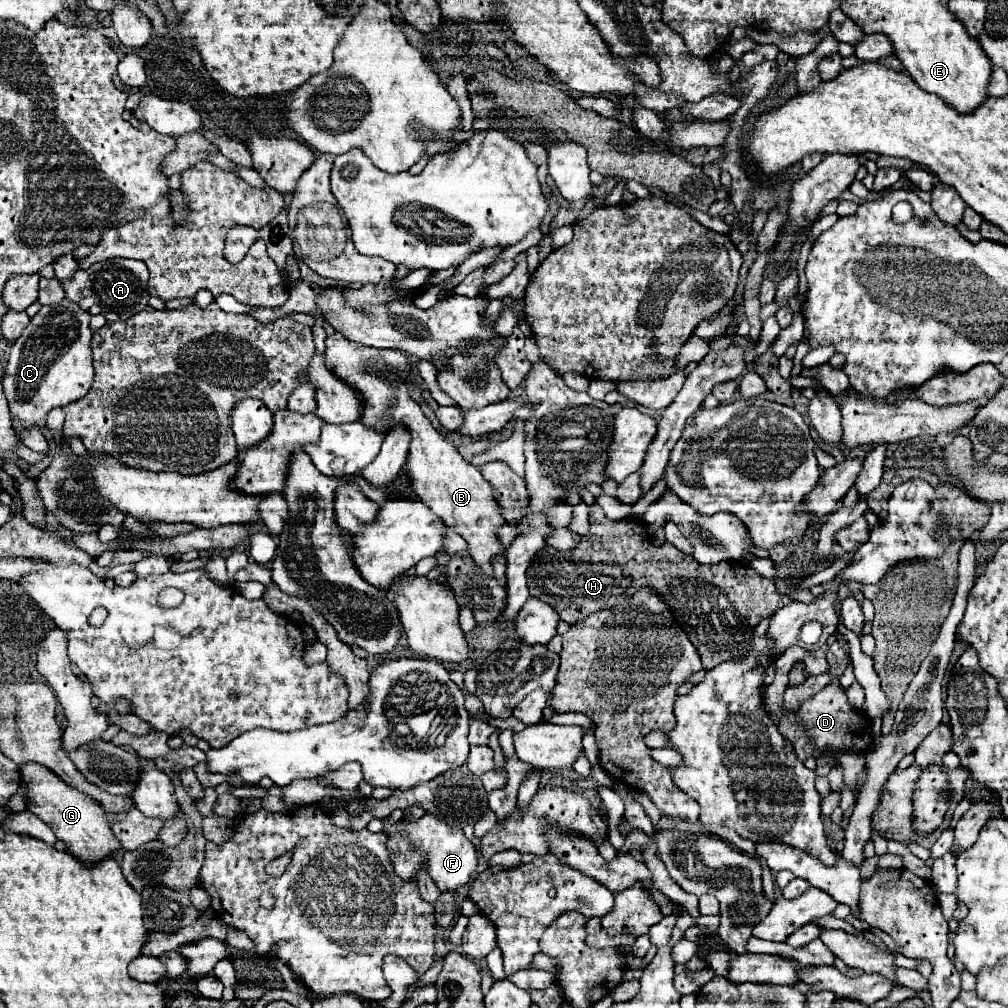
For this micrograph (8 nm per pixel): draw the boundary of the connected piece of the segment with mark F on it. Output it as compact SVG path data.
M424 814L418 822L398 822L398 826L386 834L388 834L388 848L392 850L394 870L402 880L416 878L420 864L426 862L430 866L430 876L434 878L440 890L456 890L468 884L478 868L476 846L464 836L460 828L448 826L446 822L438 820L434 814Z

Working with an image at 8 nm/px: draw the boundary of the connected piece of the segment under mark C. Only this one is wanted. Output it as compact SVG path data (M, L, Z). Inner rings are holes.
M64 298L58 304L42 306L10 350L2 378L10 414L18 416L26 426L40 426L46 422L46 412L50 408L66 406L82 398L90 390L94 378L90 340L90 314L76 302Z

